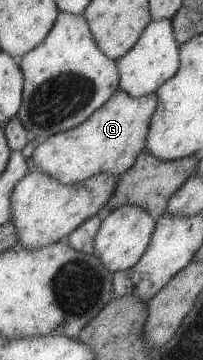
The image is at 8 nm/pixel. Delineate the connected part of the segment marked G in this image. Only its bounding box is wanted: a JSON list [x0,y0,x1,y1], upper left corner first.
[32,88,157,184]

